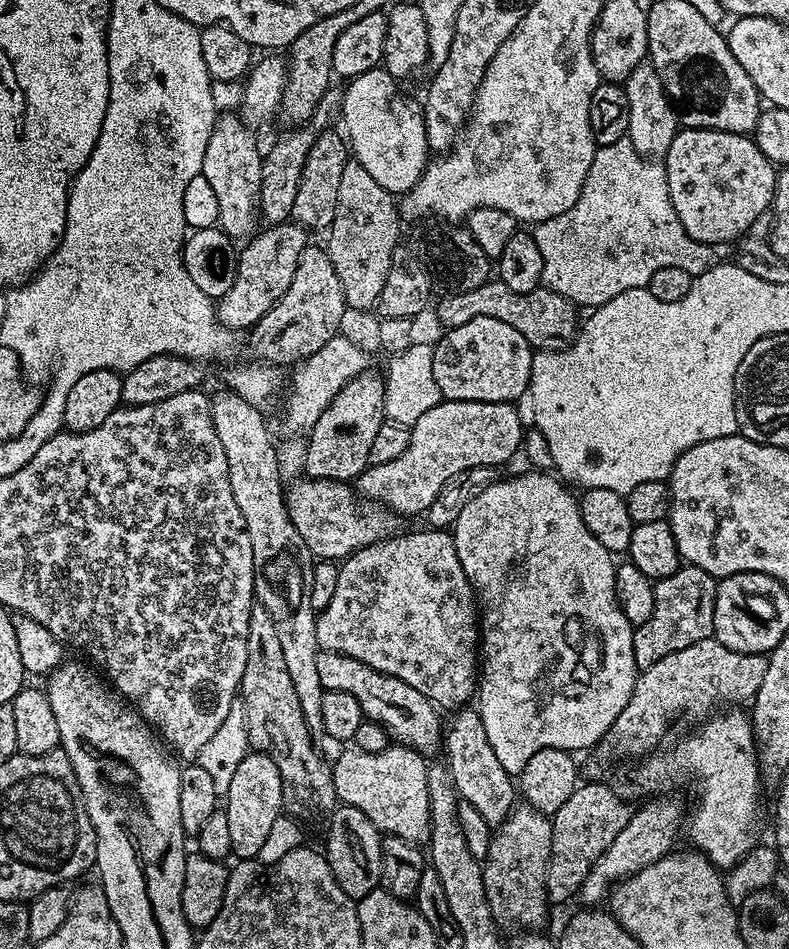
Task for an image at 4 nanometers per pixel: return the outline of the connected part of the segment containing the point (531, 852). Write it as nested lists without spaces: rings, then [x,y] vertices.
[[[520,802],[493,831],[488,856],[482,861],[486,902],[501,929],[540,930],[548,920],[548,867],[552,821],[543,812]]]

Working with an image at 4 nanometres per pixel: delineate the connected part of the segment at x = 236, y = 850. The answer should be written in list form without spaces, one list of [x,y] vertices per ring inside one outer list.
[[[249,751],[242,758],[234,778],[231,779],[226,801],[228,805],[223,805],[222,811],[226,814],[226,818],[230,818],[232,856],[240,862],[256,860],[270,834],[270,826],[274,826],[284,808],[284,791],[278,766],[274,766],[271,758],[265,756],[263,752]]]

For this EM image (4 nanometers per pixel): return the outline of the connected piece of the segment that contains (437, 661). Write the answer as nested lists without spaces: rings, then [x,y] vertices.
[[[423,530],[424,532],[410,532],[392,536],[377,544],[366,546],[362,550],[353,552],[339,565],[338,586],[334,589],[334,598],[330,598],[330,606],[319,609],[316,617],[316,637],[321,649],[325,652],[346,654],[350,658],[358,658],[358,662],[366,662],[366,666],[374,666],[382,674],[390,674],[394,678],[402,678],[406,686],[414,686],[418,694],[426,694],[433,705],[441,709],[455,710],[463,708],[468,700],[478,692],[478,645],[481,643],[480,625],[478,623],[478,601],[472,584],[462,570],[462,562],[458,562],[458,550],[454,546],[454,538],[448,530]]]

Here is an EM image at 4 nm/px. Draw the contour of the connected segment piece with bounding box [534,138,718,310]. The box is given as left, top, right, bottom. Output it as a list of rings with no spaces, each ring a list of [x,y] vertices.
[[[627,138],[618,142],[601,144],[597,147],[594,154],[594,162],[590,162],[590,174],[586,174],[584,185],[582,186],[582,194],[578,198],[578,202],[574,202],[574,206],[570,206],[570,210],[566,210],[554,218],[543,220],[541,224],[535,225],[534,235],[538,242],[538,250],[542,253],[543,287],[550,289],[551,292],[562,294],[562,298],[572,301],[573,304],[581,309],[585,308],[585,310],[598,308],[600,305],[610,302],[610,298],[618,298],[618,294],[626,294],[626,290],[647,288],[650,278],[654,278],[654,273],[657,270],[662,270],[662,266],[678,266],[678,270],[686,270],[686,274],[690,274],[695,278],[701,276],[706,270],[710,270],[718,260],[718,256],[716,256],[717,249],[713,245],[704,244],[700,240],[690,238],[690,234],[686,234],[686,230],[670,202],[670,190],[664,177],[663,163],[638,154],[638,150],[634,150],[634,146]]]

